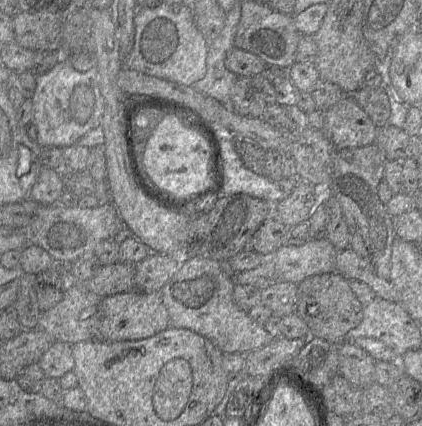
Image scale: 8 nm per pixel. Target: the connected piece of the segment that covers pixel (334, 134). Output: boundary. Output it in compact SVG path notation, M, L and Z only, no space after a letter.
M344 96L326 111L323 132L337 150L375 143L379 128L350 96Z

